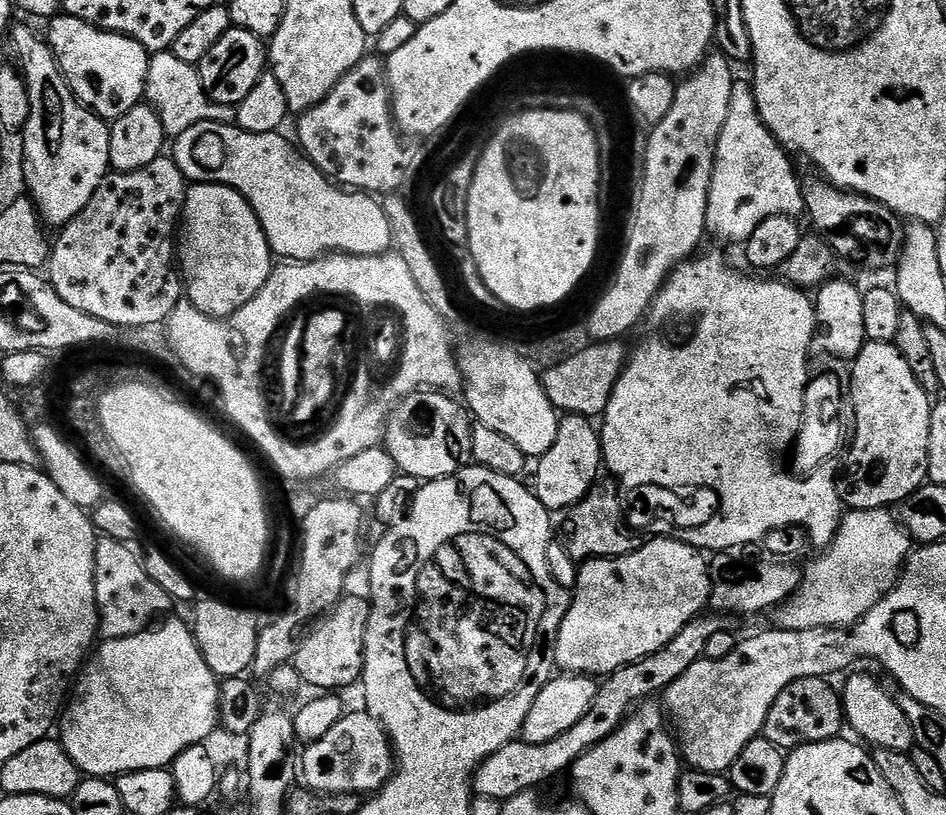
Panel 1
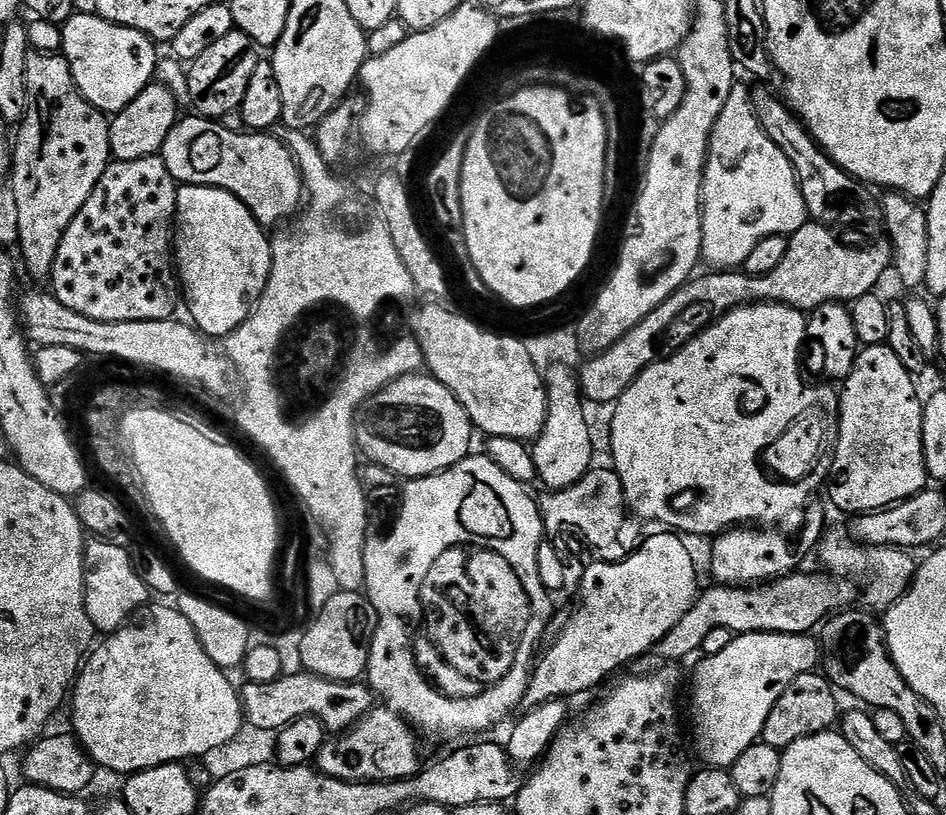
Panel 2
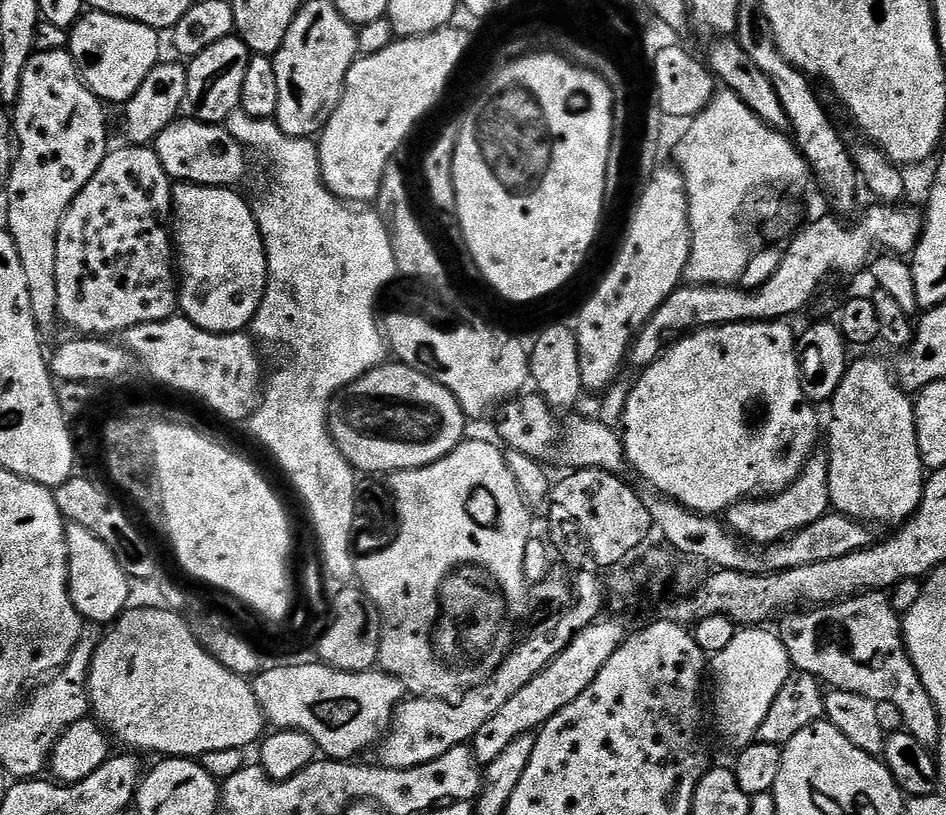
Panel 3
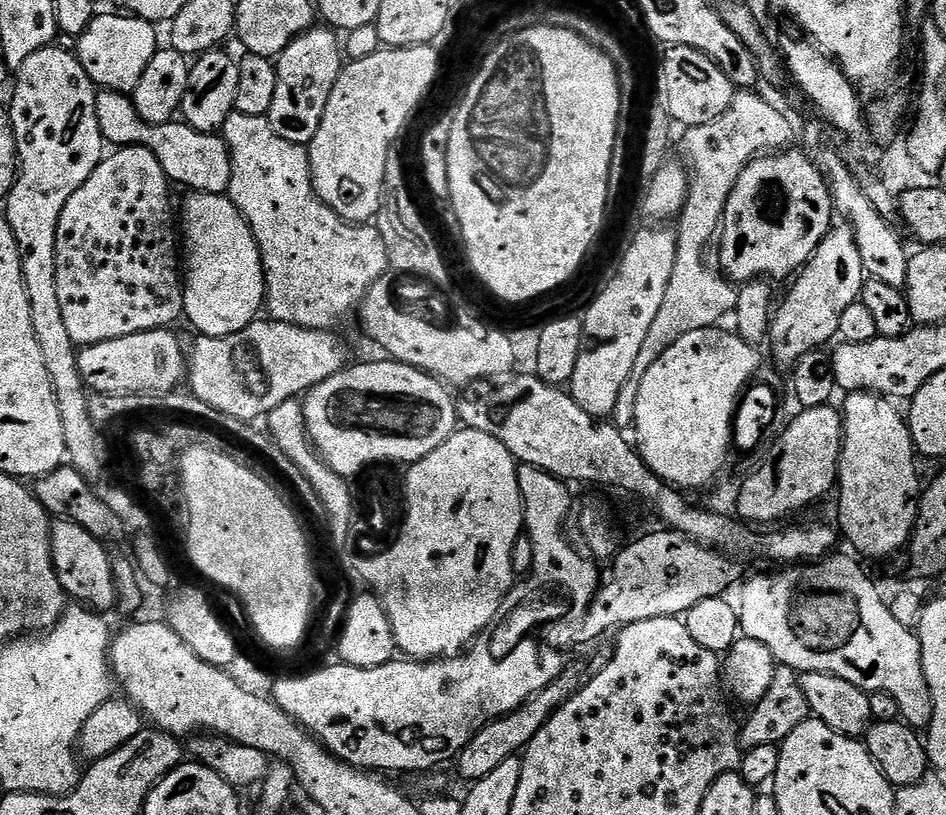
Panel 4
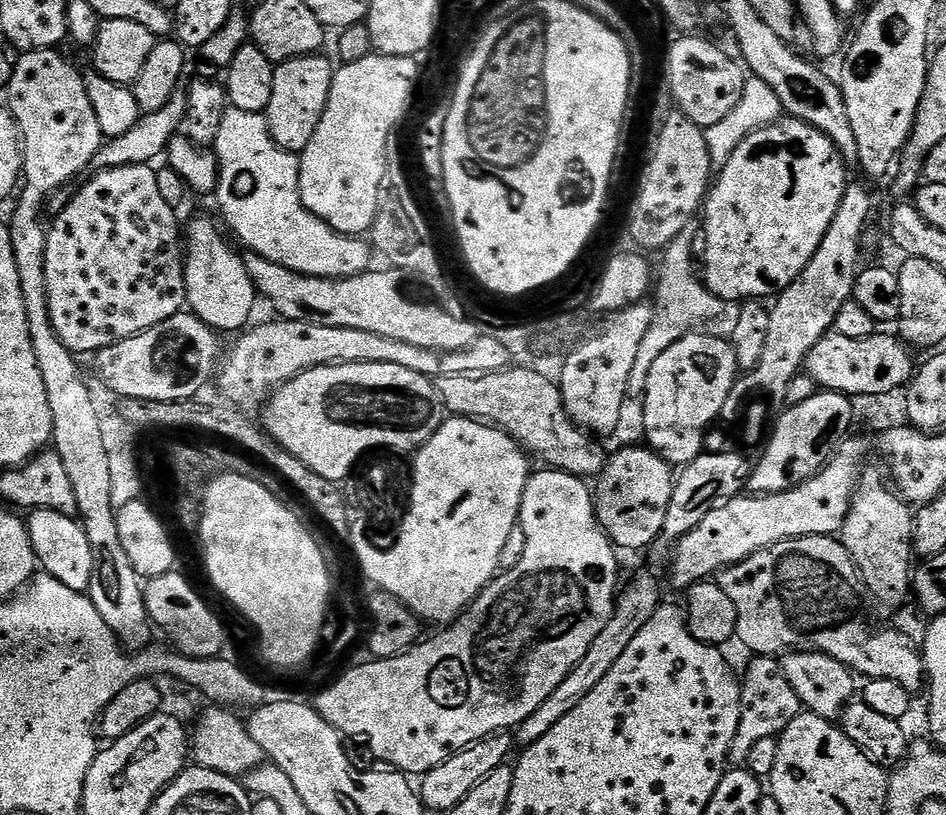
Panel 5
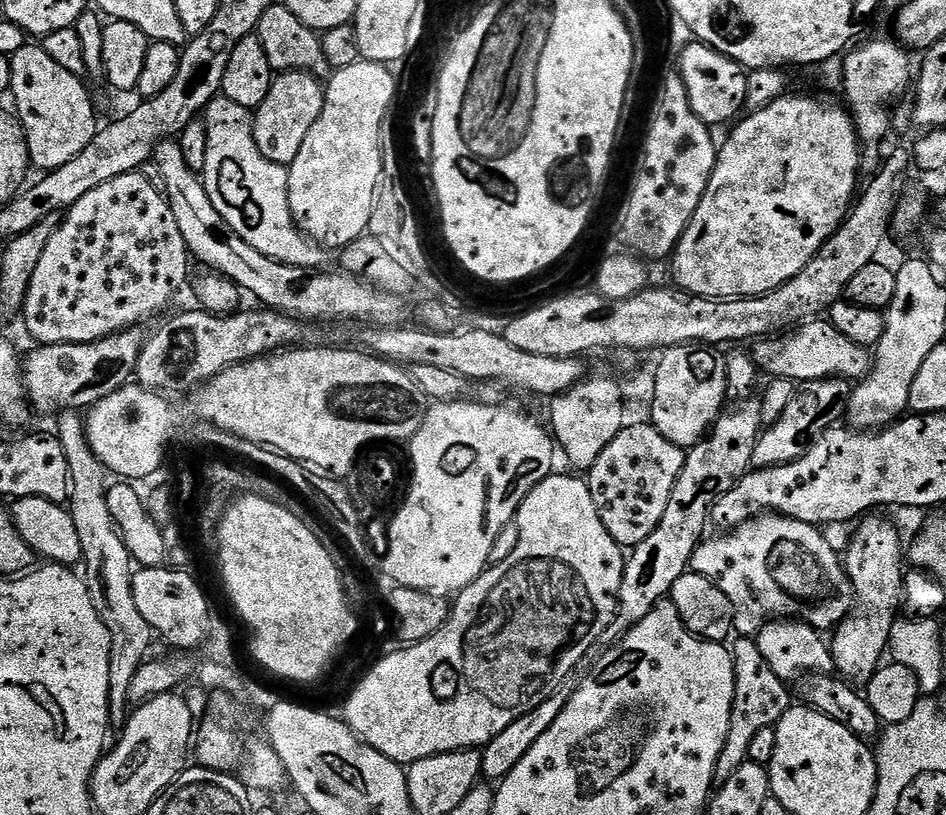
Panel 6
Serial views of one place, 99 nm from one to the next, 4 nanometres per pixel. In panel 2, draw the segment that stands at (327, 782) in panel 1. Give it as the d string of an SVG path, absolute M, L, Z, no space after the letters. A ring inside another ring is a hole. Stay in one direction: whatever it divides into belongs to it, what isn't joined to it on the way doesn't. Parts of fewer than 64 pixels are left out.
M376 706L351 728L325 739L320 747L318 767L330 778L350 782L369 784L383 780L409 780L417 776L422 767L420 744L415 735L413 725L393 708Z

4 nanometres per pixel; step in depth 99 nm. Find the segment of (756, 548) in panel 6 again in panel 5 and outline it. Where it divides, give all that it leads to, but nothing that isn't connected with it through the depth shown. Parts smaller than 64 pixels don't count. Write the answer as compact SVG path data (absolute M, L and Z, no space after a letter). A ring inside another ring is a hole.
M795 536L793 540L783 540L774 546L766 546L734 566L725 568L719 573L718 583L722 590L726 590L726 594L730 594L730 602L734 602L735 639L741 640L749 648L749 653L779 657L793 650L821 652L842 662L853 673L861 677L864 675L868 680L890 678L913 694L919 693L920 687L925 687L924 657L917 645L911 644L895 630L868 632L868 620L864 617L864 580L846 546L836 536Z

